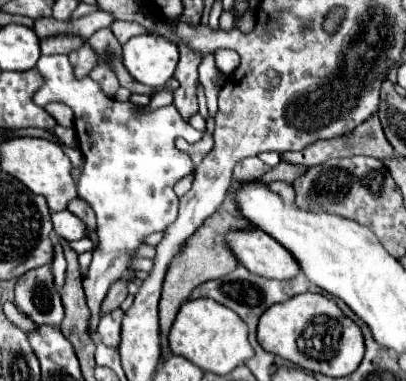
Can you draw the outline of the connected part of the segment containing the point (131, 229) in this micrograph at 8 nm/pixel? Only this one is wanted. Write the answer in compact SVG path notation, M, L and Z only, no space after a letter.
M41 55L35 69L43 77L43 85L33 93L33 103L45 107L45 103L61 101L73 109L73 129L79 149L87 159L77 183L77 193L97 215L99 247L93 251L93 261L83 281L91 309L91 333L95 333L101 301L109 285L127 271L131 251L141 245L145 235L163 231L177 217L179 199L173 185L193 171L193 163L185 151L177 149L175 141L181 137L187 143L197 143L203 131L183 121L175 105L161 107L153 113L137 113L139 105L129 101L119 103L103 95L91 77L73 77L67 55Z

